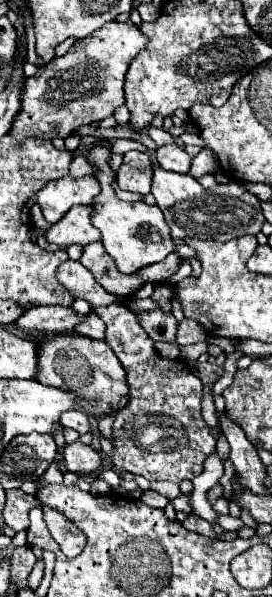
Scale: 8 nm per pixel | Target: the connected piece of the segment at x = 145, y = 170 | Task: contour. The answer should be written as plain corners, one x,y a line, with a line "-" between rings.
131,150
123,156
123,164
117,170
117,184
121,190
149,194
153,178
153,162
147,152

